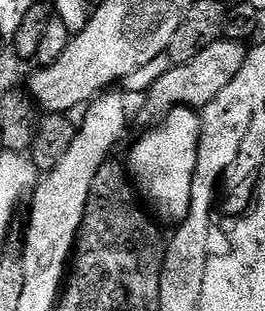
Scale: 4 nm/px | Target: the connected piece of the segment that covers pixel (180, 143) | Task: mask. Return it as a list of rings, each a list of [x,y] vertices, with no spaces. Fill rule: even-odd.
[[[174,107],[164,119],[150,127],[153,128],[130,149],[127,170],[140,198],[147,204],[148,210],[162,224],[180,225],[187,221],[192,205],[191,185],[195,181],[195,165],[201,144],[201,117],[192,107]]]

